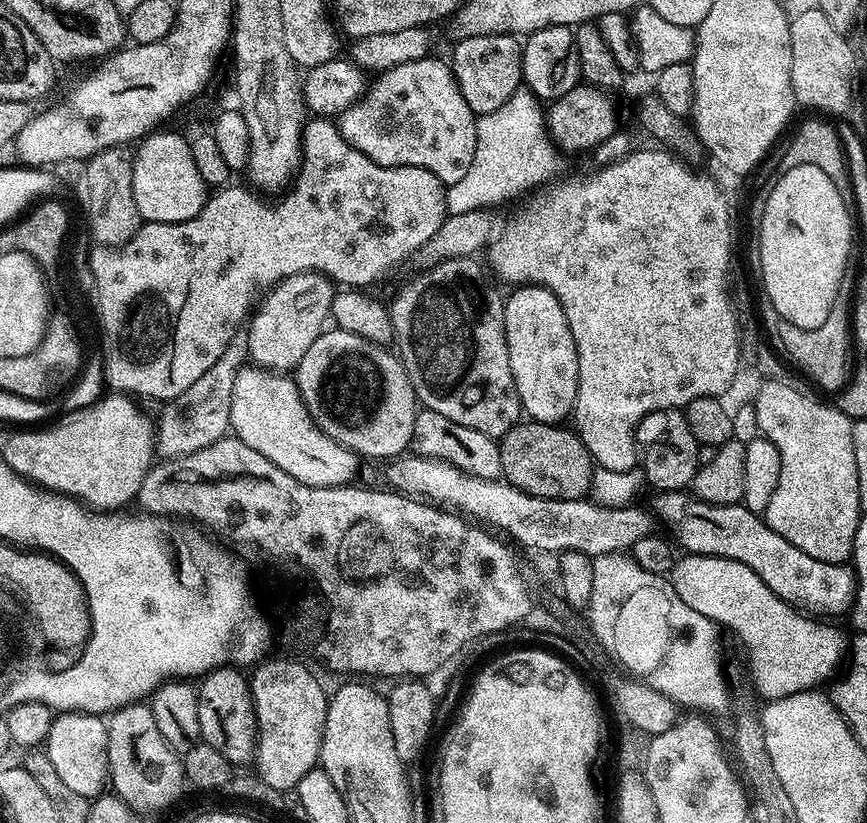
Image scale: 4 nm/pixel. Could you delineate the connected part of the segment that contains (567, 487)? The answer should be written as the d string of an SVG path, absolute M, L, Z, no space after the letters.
M521 422L499 437L501 477L520 492L551 500L583 500L590 492L594 461L571 427Z

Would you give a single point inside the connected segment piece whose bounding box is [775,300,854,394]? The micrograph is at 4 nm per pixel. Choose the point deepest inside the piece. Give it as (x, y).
(821, 353)

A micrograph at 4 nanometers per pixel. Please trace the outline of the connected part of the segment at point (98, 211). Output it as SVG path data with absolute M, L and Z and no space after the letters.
M109 150L106 152L100 152L98 155L90 157L85 166L85 173L82 176L82 180L74 187L75 191L80 193L81 198L84 199L84 212L86 215L88 215L89 234L92 235L94 239L96 239L95 243L97 245L106 248L116 248L118 245L124 244L130 238L134 238L134 234L138 231L138 229L140 229L142 223L140 215L138 214L138 206L134 202L134 190L132 189L132 161L127 155L124 157L122 153L123 151L120 150Z

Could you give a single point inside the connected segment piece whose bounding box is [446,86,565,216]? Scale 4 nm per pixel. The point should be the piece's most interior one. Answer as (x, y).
(514, 152)

